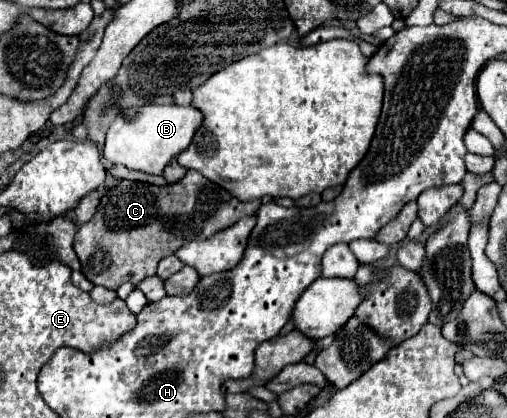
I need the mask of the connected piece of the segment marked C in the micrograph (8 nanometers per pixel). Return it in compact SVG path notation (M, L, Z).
M188 170L180 182L168 184L166 188L118 180L100 198L100 206L92 220L78 228L74 252L82 264L82 274L92 284L116 290L124 282L138 284L154 276L158 262L186 242L186 228L190 228L190 240L208 238L244 216L254 216L258 208L260 200L242 202L194 170Z

